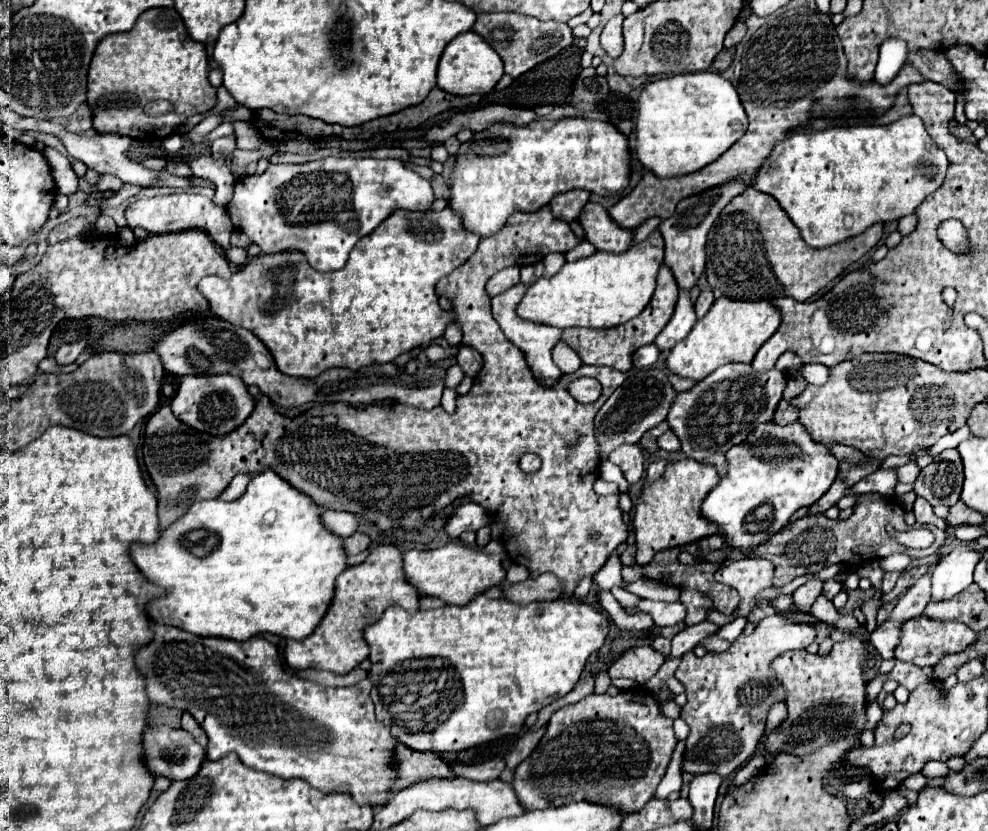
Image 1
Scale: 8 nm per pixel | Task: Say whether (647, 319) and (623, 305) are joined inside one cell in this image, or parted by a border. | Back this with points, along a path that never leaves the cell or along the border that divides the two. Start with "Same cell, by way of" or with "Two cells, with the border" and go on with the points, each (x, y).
Two cells, with the border (562, 331), (571, 327), (608, 329), (622, 325), (624, 322), (628, 322), (628, 320), (638, 316), (652, 299), (656, 289), (658, 270), (663, 263)

